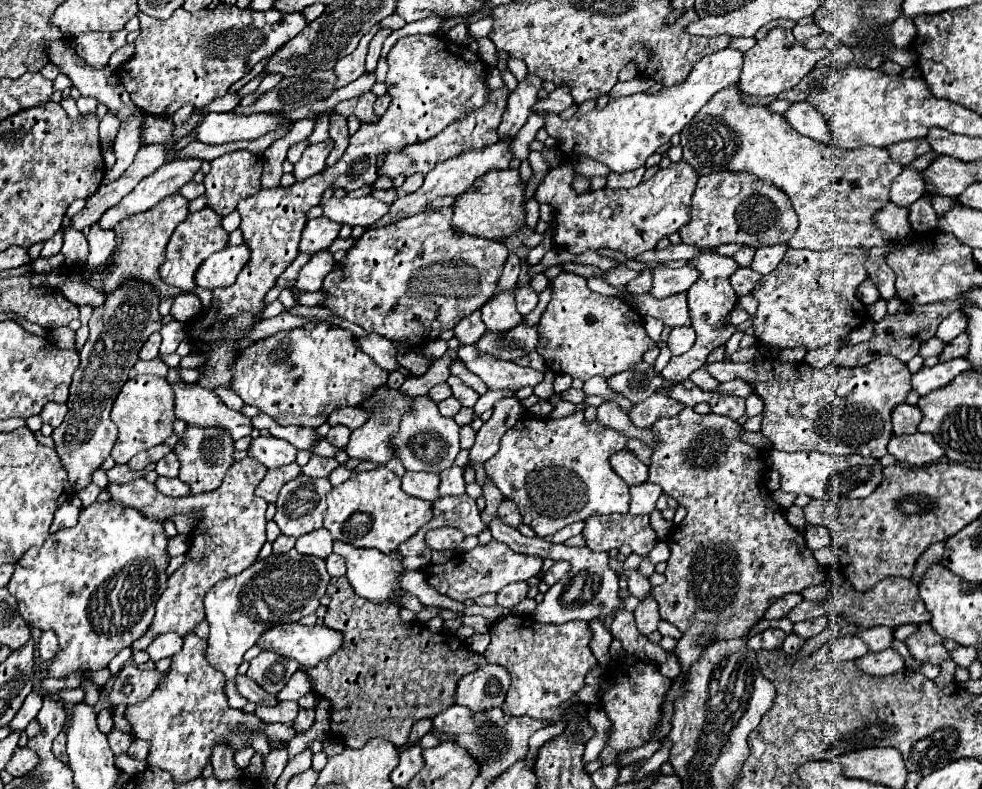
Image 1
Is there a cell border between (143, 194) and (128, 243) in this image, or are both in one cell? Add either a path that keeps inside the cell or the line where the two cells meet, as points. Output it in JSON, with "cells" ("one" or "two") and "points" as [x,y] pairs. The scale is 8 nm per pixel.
{"cells":"two","points":[[113,230],[121,221],[128,219],[131,215],[149,211],[149,209],[152,209],[165,197],[179,192]]}

